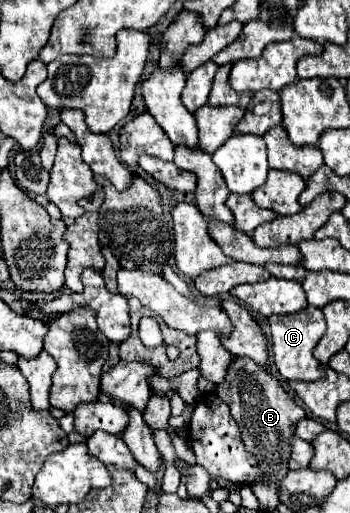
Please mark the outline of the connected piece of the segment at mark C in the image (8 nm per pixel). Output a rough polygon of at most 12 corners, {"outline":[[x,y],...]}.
{"outline":[[321,308],[269,316],[273,360],[283,380],[319,380],[313,348]]}

